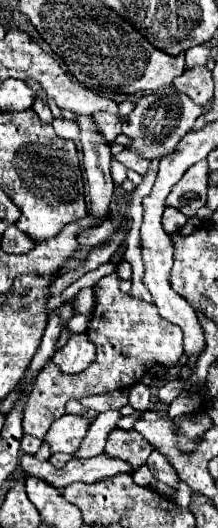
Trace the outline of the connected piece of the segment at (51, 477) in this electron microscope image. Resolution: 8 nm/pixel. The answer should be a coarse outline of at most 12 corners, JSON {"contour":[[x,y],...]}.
{"contour":[[105,452],[81,460],[71,458],[63,468],[23,456],[23,470],[51,486],[99,482],[133,468]]}

